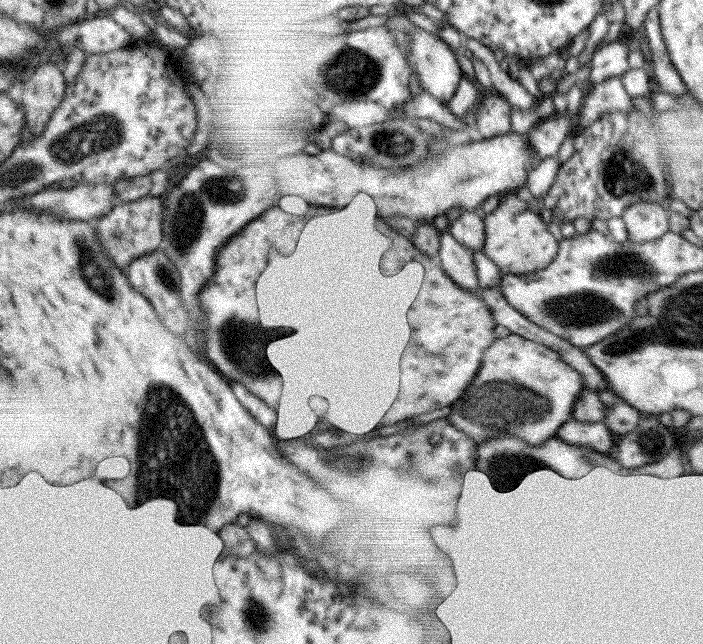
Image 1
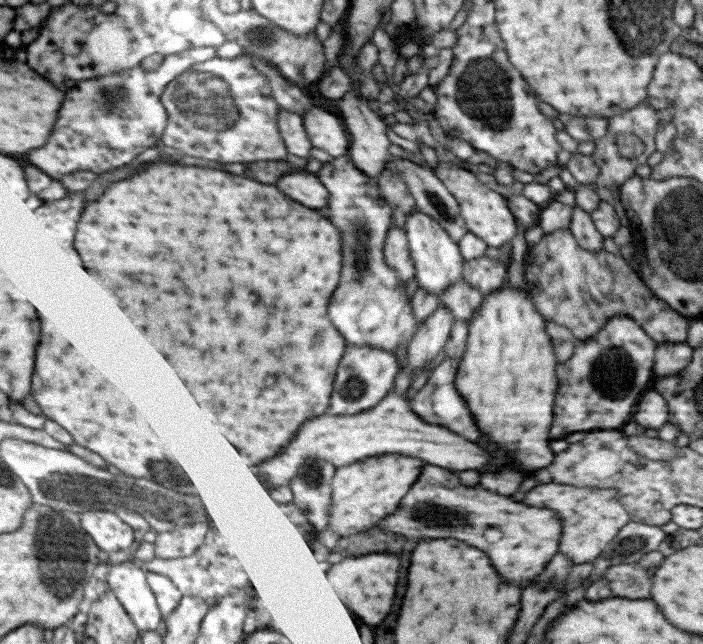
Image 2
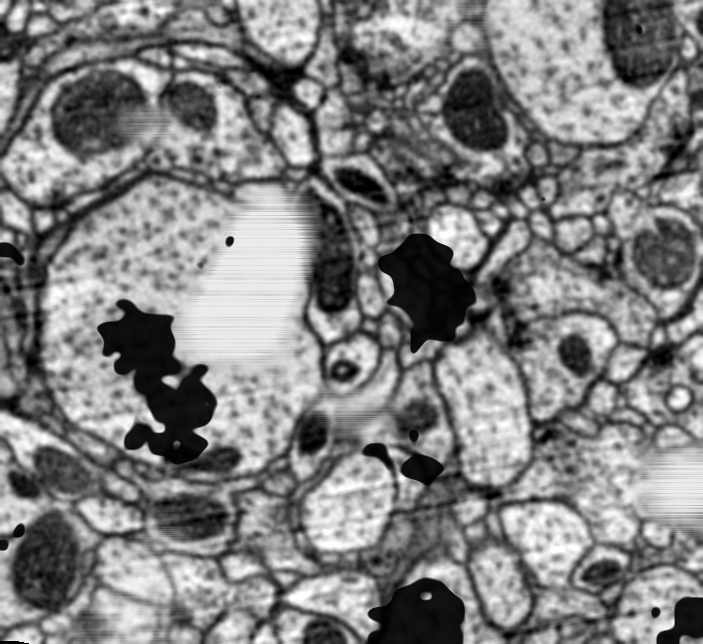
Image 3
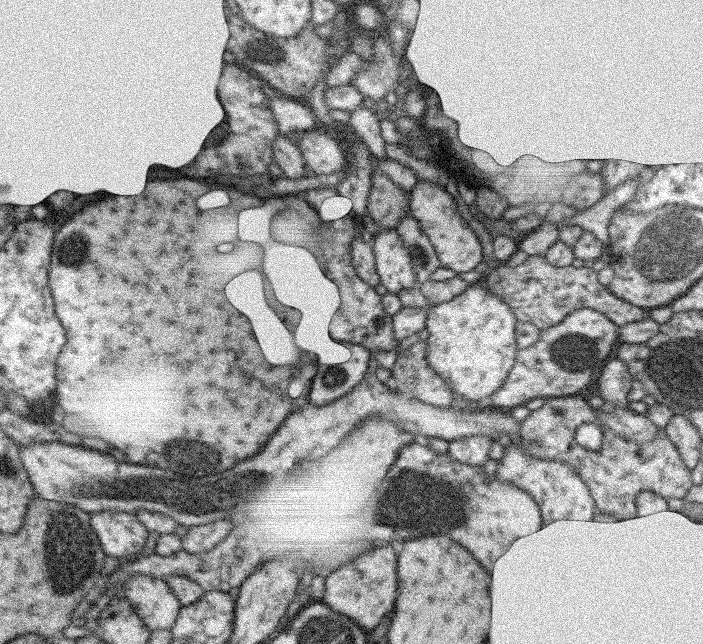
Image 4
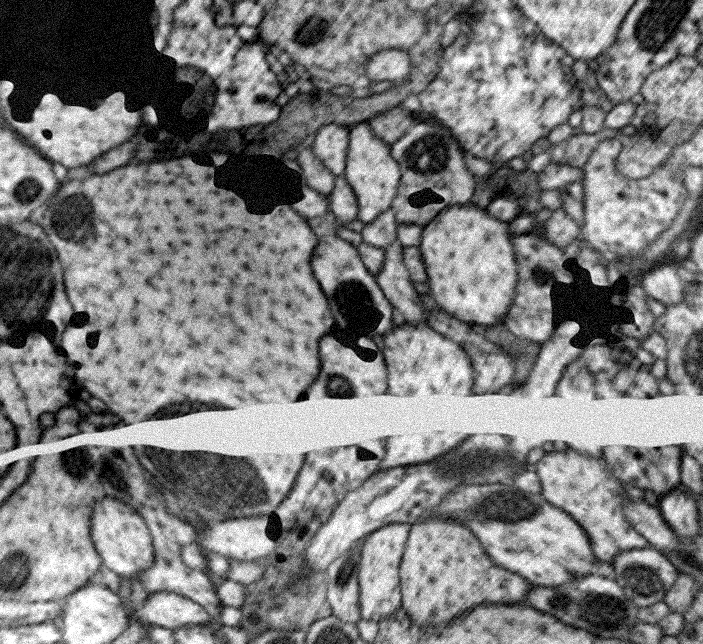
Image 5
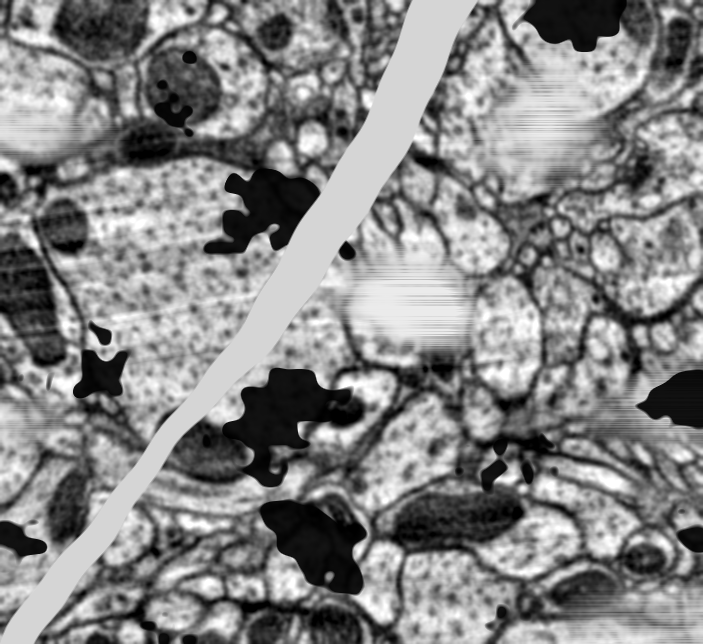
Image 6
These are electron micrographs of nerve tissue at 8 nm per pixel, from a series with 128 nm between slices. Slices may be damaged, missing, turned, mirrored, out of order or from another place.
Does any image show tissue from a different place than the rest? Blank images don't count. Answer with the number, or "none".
1

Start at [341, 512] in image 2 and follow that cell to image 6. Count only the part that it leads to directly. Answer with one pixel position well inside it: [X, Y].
[418, 445]

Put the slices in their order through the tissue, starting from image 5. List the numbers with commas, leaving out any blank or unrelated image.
5, 6, 4, 2, 3

